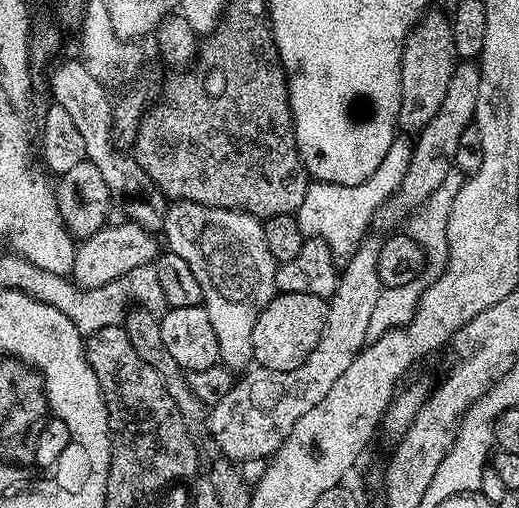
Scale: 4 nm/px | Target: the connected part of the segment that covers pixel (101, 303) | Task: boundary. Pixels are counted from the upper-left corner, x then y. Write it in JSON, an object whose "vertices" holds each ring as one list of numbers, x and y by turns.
{"vertices":[[155,263,134,266,130,274,121,276,120,279,110,282,104,288,85,288,77,291,76,300,59,300,55,301,58,310,74,322,74,326,82,334,91,334,102,330,102,326,114,326,115,324,123,325,124,317,129,311,130,303,145,308,148,312,163,314,168,311,166,294,162,294,162,285,158,282,158,270]]}

